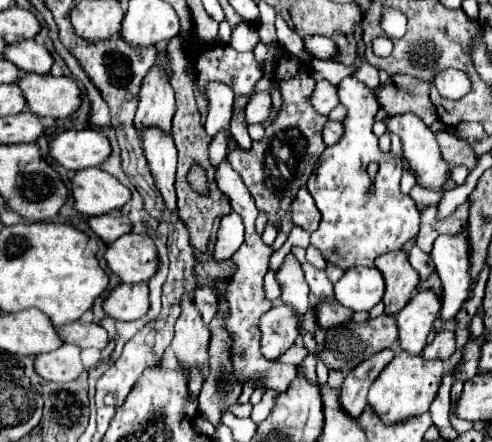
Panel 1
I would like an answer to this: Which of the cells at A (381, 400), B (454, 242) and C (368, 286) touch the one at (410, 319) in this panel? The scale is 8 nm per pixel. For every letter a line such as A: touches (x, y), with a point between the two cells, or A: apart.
A: touches (408, 353)
B: touches (440, 307)
C: apart

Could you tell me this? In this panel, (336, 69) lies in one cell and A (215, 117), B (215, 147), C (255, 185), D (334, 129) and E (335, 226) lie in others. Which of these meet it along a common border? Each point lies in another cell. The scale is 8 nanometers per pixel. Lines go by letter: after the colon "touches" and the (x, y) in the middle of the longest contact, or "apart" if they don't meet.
A: apart
B: apart
C: touches (310, 74)
D: apart
E: touches (343, 78)

